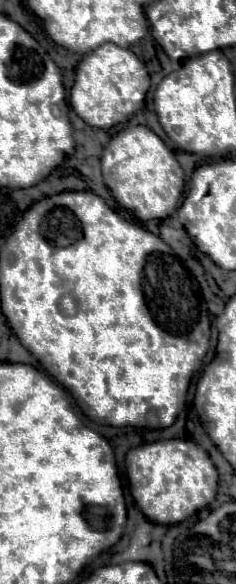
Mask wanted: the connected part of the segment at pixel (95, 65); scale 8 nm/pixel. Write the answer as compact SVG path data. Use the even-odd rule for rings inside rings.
M103 43L95 51L83 57L77 67L75 83L71 87L71 107L87 123L99 129L125 123L137 109L143 107L149 89L149 75L145 65L129 49L115 43Z

